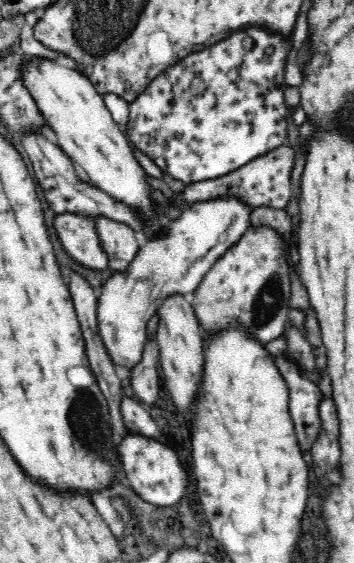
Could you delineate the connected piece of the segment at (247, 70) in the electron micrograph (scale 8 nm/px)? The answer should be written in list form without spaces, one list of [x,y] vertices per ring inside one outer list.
[[[248,28],[244,31],[232,33],[230,37],[224,38],[224,41],[216,42],[216,45],[187,55],[183,60],[176,61],[174,65],[157,75],[156,79],[129,105],[130,119],[126,123],[128,137],[163,172],[170,174],[177,181],[182,181],[185,185],[216,179],[227,173],[232,173],[242,165],[246,165],[246,162],[252,161],[252,159],[256,159],[256,157],[260,157],[260,155],[264,155],[264,153],[268,153],[276,147],[289,143],[288,123],[286,122],[288,110],[286,104],[284,104],[284,90],[289,85],[284,80],[284,67],[286,67],[286,57],[288,57],[290,45],[292,45],[292,37],[284,38],[282,34],[268,32],[268,30],[272,29]]]

